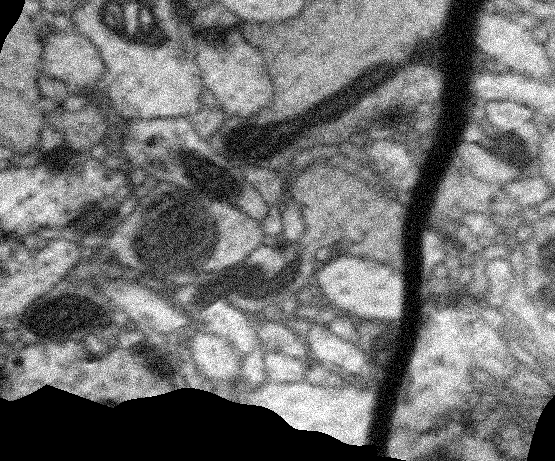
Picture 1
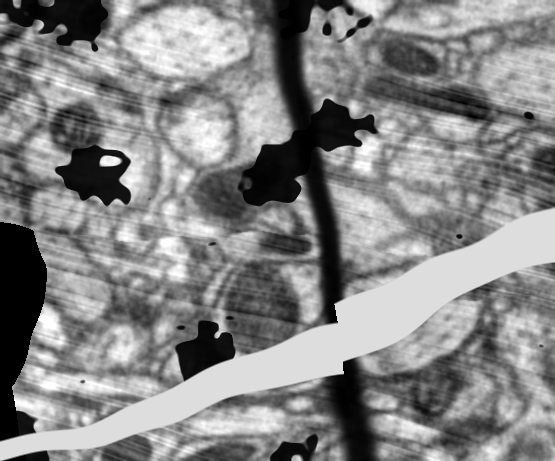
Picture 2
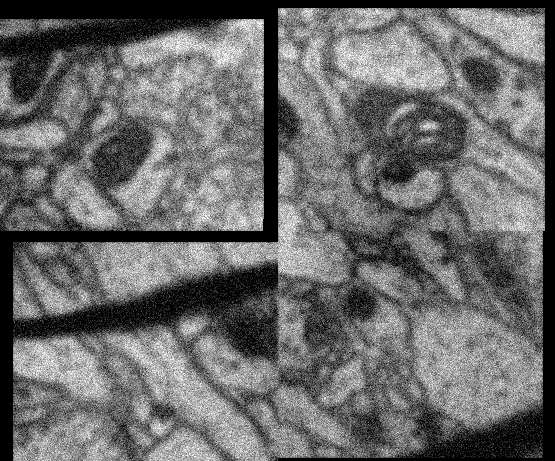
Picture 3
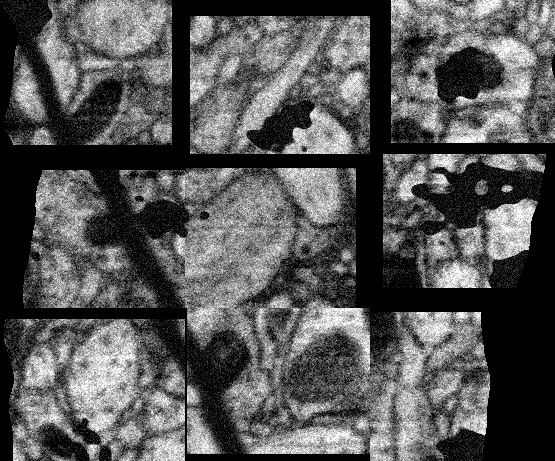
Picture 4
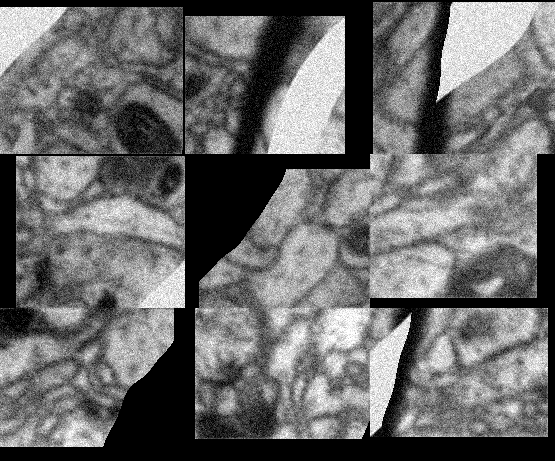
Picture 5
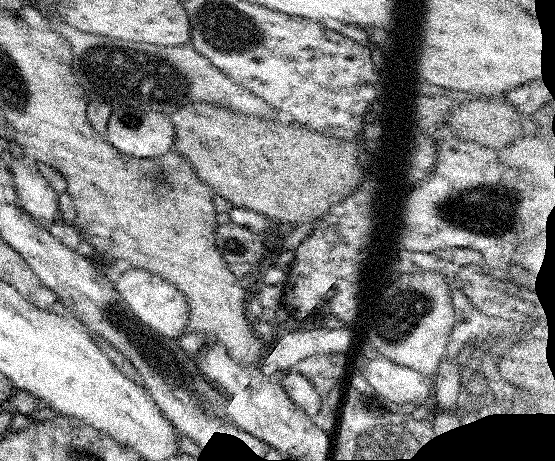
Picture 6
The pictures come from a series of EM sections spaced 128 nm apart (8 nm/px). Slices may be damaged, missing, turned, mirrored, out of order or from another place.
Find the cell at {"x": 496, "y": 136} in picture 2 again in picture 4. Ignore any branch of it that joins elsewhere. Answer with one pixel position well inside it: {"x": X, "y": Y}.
{"x": 201, "y": 33}

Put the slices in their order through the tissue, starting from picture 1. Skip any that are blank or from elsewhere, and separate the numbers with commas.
1, 2, 4, 5, 3, 6

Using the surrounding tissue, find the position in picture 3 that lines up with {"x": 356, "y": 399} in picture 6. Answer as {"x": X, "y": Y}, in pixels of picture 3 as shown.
{"x": 61, "y": 226}

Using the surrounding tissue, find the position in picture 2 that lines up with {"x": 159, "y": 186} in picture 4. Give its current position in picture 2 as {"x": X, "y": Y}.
{"x": 351, "y": 97}

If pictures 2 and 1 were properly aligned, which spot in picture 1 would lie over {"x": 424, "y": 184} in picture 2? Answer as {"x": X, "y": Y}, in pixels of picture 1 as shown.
{"x": 440, "y": 210}

